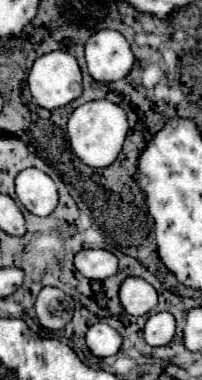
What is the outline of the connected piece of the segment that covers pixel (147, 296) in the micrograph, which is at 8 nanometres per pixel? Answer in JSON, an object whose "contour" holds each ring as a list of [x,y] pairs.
{"contour":[[[126,278],[120,286],[122,308],[132,316],[144,316],[158,304],[158,294],[142,278]]]}

